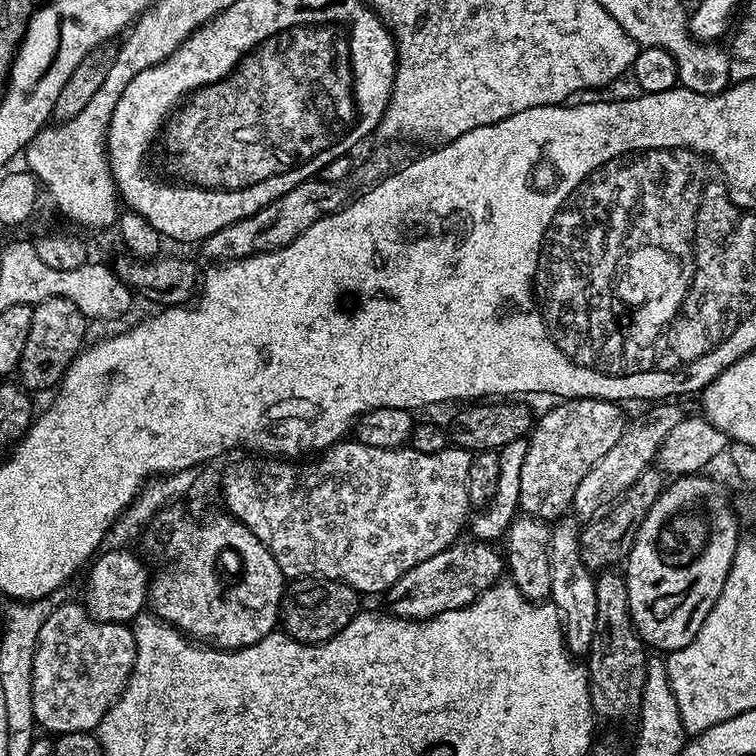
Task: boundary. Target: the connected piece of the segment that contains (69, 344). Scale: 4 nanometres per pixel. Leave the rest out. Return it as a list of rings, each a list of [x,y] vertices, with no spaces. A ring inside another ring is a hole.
[[[46,298],[42,303],[35,305],[32,310],[30,334],[26,338],[26,346],[22,349],[22,358],[18,369],[18,380],[29,393],[37,394],[43,388],[57,383],[64,375],[65,368],[74,357],[85,347],[84,335],[90,327],[89,321],[66,298]]]

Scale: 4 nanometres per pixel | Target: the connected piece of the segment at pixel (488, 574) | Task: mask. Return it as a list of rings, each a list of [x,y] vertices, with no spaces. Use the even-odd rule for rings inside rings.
[[[456,542],[434,554],[434,558],[426,558],[426,562],[418,562],[418,566],[406,570],[406,574],[402,574],[402,578],[387,590],[387,611],[393,616],[401,616],[403,620],[429,620],[446,610],[458,610],[474,603],[505,575],[506,560],[501,549],[491,543],[471,543]]]

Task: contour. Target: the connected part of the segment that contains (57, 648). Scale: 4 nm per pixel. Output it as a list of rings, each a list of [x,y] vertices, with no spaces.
[[[83,603],[56,604],[42,623],[33,649],[32,698],[35,723],[51,734],[92,732],[102,722],[106,710],[119,698],[136,661],[136,633],[128,624],[96,620]]]

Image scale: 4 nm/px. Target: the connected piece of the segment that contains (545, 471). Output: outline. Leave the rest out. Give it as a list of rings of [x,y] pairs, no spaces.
[[[565,399],[557,408],[552,408],[544,417],[535,421],[534,427],[527,437],[528,449],[526,462],[522,462],[522,490],[520,491],[520,512],[533,516],[535,520],[555,522],[571,509],[574,490],[578,490],[578,482],[586,474],[590,474],[590,466],[598,462],[622,438],[626,415],[619,403],[614,400]]]

